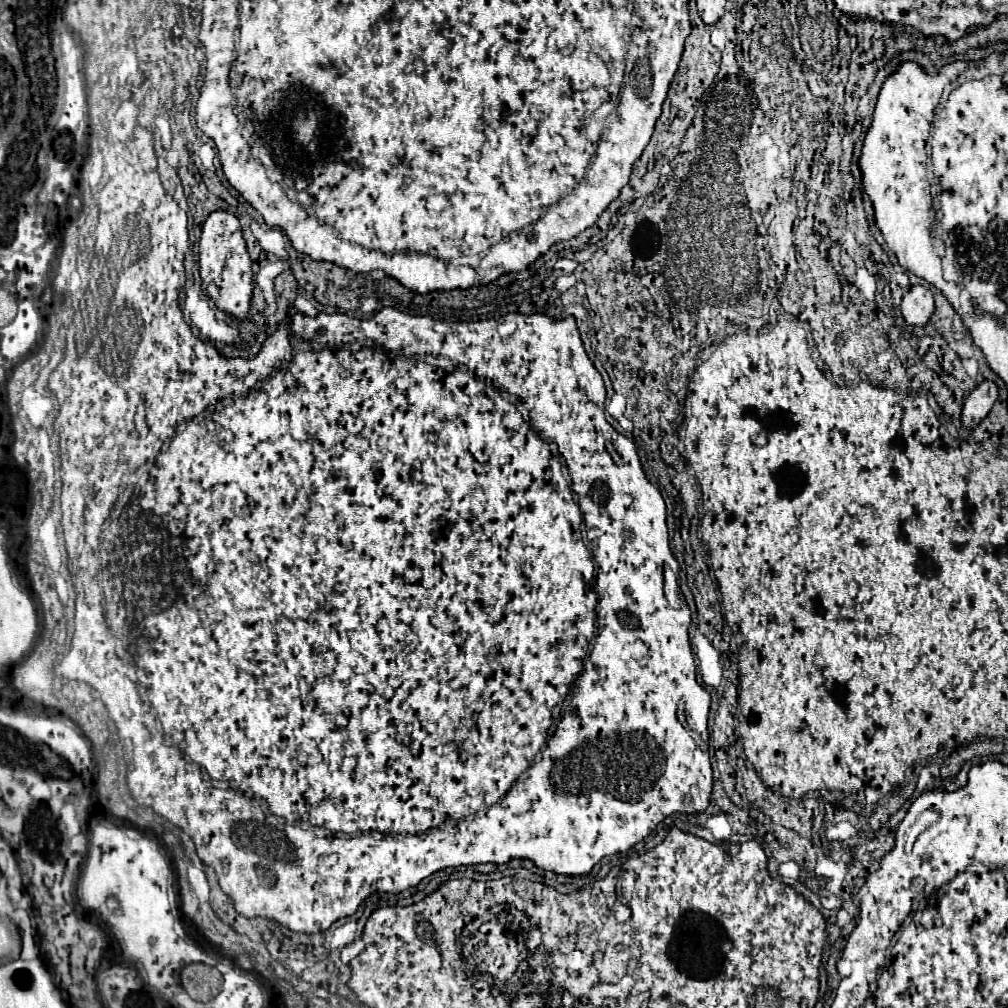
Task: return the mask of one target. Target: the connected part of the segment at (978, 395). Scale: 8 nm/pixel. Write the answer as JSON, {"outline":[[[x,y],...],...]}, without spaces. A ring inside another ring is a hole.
{"outline":[[[984,380],[982,384],[976,386],[976,390],[970,392],[970,396],[964,402],[962,408],[962,424],[968,428],[978,426],[990,412],[990,408],[994,406],[998,398],[998,388],[994,382]]]}

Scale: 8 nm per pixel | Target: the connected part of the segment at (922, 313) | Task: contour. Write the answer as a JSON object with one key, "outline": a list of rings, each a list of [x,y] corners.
{"outline":[[[916,284],[904,294],[902,316],[908,324],[924,326],[928,322],[928,318],[932,316],[932,312],[934,312],[934,298],[926,286]]]}

